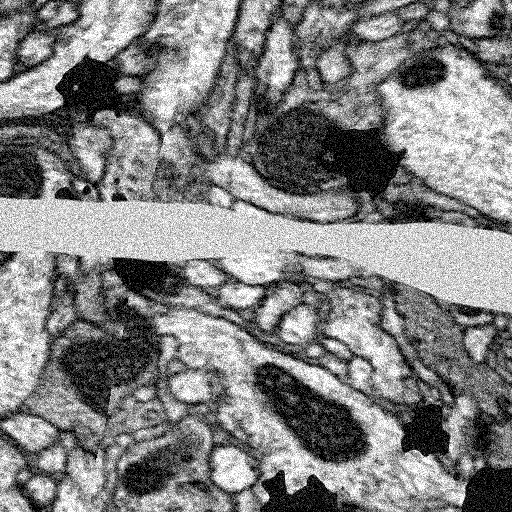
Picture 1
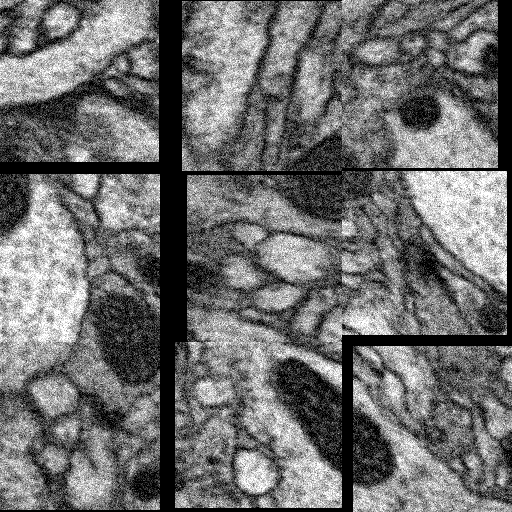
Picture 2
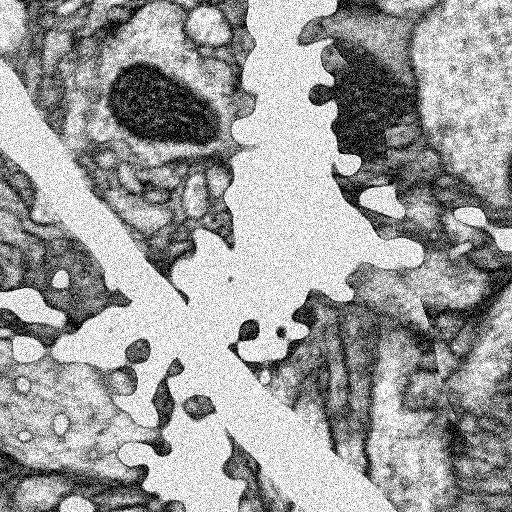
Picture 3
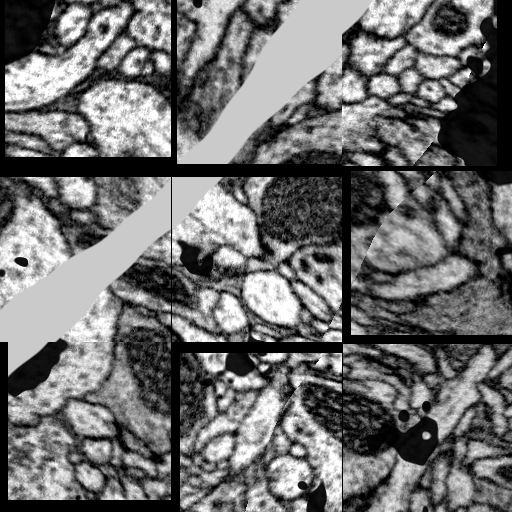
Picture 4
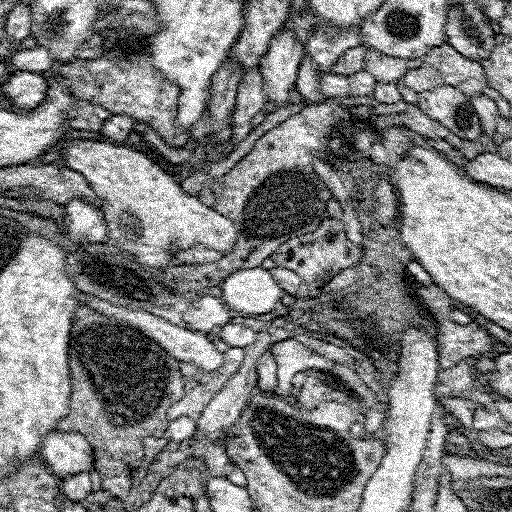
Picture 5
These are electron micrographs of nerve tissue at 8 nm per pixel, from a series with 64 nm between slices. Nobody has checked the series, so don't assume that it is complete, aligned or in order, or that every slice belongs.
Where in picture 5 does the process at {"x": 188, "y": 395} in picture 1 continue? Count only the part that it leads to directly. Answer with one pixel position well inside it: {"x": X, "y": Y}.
{"x": 180, "y": 430}

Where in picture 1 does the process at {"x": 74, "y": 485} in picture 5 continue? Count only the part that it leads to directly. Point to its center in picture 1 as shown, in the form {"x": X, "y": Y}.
{"x": 53, "y": 460}

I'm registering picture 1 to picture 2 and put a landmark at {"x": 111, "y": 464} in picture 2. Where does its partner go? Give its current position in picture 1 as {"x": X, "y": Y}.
{"x": 102, "y": 462}

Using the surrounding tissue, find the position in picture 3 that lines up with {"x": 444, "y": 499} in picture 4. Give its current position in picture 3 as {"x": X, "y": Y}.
{"x": 38, "y": 60}

